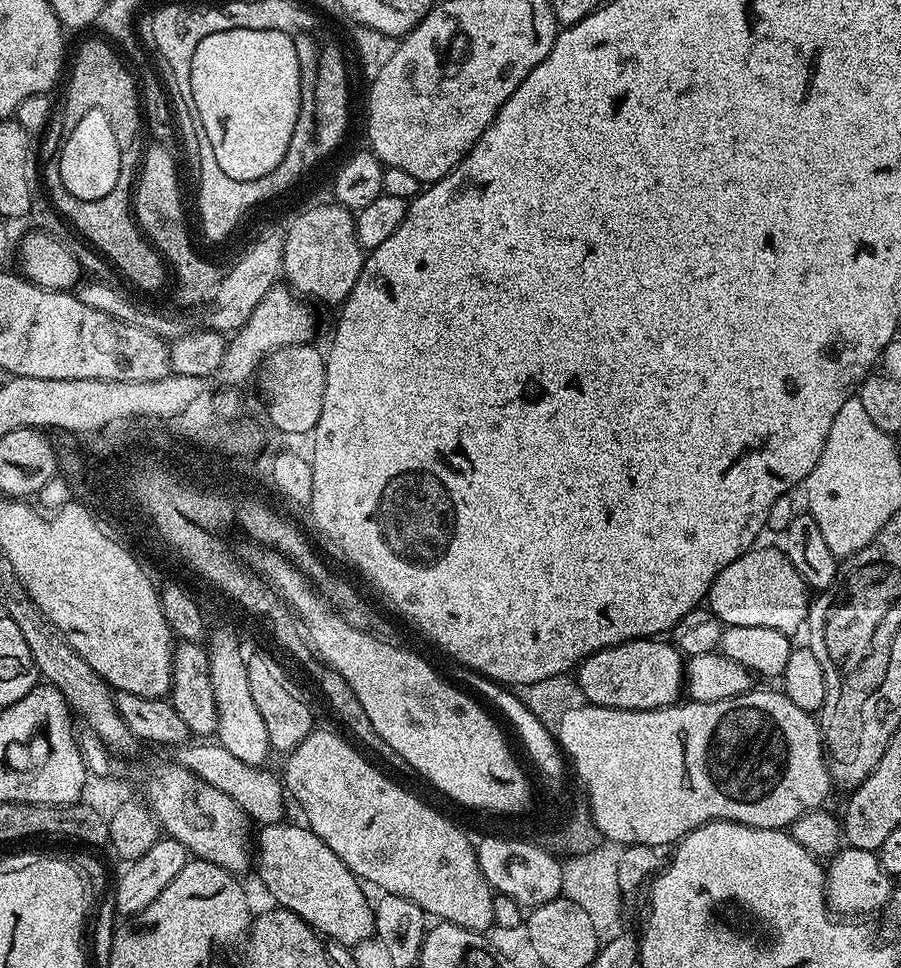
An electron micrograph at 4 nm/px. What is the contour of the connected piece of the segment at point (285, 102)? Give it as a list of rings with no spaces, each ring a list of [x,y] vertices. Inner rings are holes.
[[[224,30],[198,43],[191,69],[193,92],[222,174],[235,180],[257,180],[270,174],[286,158],[298,122],[296,40],[278,30]]]

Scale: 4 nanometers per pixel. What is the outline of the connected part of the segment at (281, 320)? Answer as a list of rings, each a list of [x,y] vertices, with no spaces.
[[[277,286],[268,291],[266,298],[262,298],[262,302],[254,306],[254,314],[250,314],[247,322],[241,328],[237,328],[227,341],[218,373],[218,380],[224,383],[222,385],[232,390],[239,389],[239,384],[244,384],[247,380],[249,383],[255,377],[269,352],[289,348],[292,344],[309,343],[316,332],[316,316],[307,306],[309,307],[287,286]]]

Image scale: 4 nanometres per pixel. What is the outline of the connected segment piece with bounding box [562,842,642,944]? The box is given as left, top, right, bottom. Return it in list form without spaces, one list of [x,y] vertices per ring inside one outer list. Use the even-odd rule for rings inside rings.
[[[604,842],[596,845],[595,848],[587,853],[571,857],[564,864],[563,897],[581,906],[583,911],[589,915],[596,931],[596,936],[598,936],[602,944],[618,938],[616,928],[620,928],[620,918],[629,918],[629,920],[622,920],[622,922],[624,922],[625,928],[630,930],[636,918],[636,910],[638,910],[637,903],[623,898],[623,896],[638,894],[642,887],[634,886],[632,890],[624,890],[620,886],[618,866],[616,866],[616,858],[620,849],[619,845]]]

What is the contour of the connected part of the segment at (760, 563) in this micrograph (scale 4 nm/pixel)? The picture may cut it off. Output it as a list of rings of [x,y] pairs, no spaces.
[[[753,546],[734,558],[734,562],[714,578],[706,606],[725,626],[766,626],[770,630],[795,634],[805,627],[808,618],[809,586],[802,574],[794,570],[794,562],[790,562],[783,547],[760,547]]]

